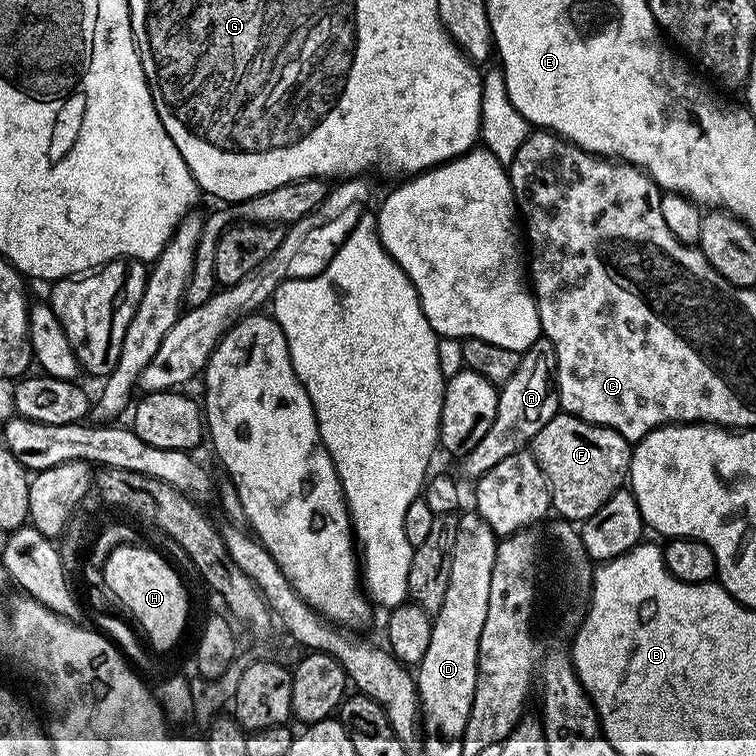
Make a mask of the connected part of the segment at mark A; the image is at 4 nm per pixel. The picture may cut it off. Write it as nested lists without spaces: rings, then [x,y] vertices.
[[[543,338],[536,340],[534,346],[530,346],[528,351],[521,355],[518,370],[514,370],[514,378],[507,380],[499,389],[499,393],[498,414],[494,418],[494,426],[490,426],[486,438],[482,438],[482,442],[478,442],[478,446],[474,446],[474,450],[465,454],[462,460],[502,462],[502,458],[510,458],[510,454],[531,445],[538,430],[542,430],[542,426],[546,426],[546,422],[550,422],[550,418],[554,418],[561,411],[560,394],[556,390],[556,355],[552,343]]]

